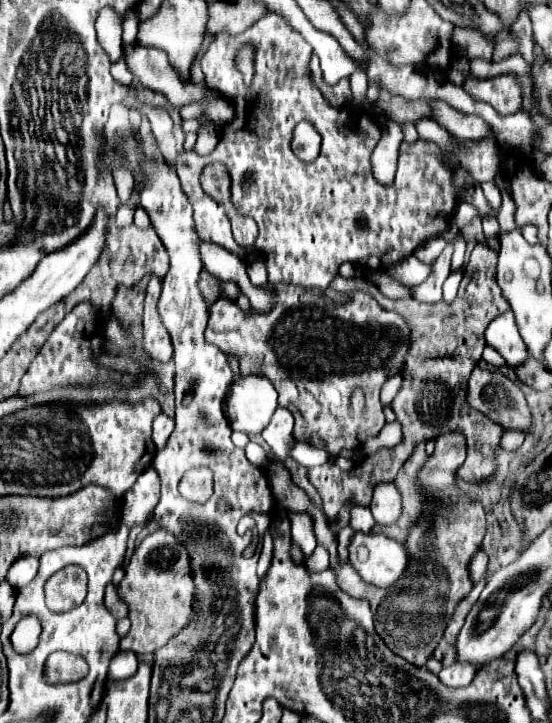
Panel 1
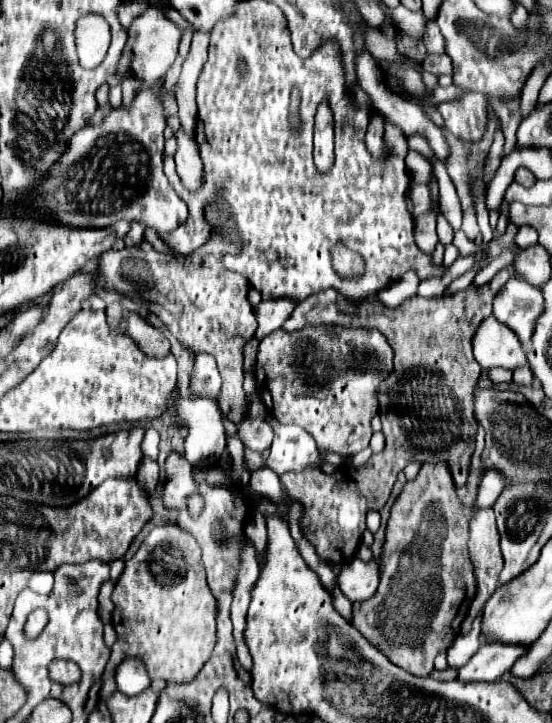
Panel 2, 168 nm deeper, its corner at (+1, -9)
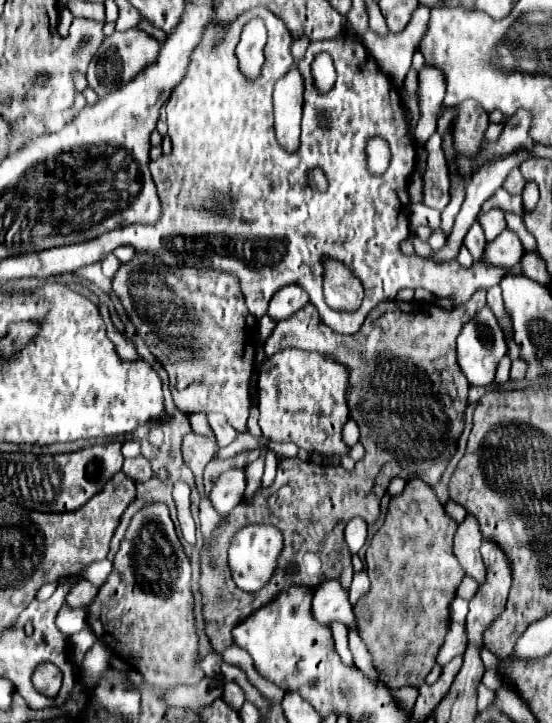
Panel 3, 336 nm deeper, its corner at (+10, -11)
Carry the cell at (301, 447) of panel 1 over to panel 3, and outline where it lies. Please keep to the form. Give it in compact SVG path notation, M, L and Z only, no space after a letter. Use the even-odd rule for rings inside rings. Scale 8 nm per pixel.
M231 468L215 482L207 498L211 500L217 514L225 516L229 510L233 510L243 500L243 488L245 488L245 470Z

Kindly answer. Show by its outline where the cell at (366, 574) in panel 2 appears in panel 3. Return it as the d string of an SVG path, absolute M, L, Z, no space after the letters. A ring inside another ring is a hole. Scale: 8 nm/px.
M323 580L313 590L311 600L311 614L319 624L329 626L333 620L347 624L353 630L357 629L357 620L351 610L349 598L337 580Z

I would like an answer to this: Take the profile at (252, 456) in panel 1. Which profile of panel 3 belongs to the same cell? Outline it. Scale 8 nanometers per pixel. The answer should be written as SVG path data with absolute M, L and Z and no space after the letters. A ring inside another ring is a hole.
M191 412L191 414L187 414L185 418L187 418L187 422L189 422L189 426L191 426L193 432L199 432L199 434L205 434L205 436L213 436L213 434L209 432L209 428L207 428L205 414L201 414L201 412Z

